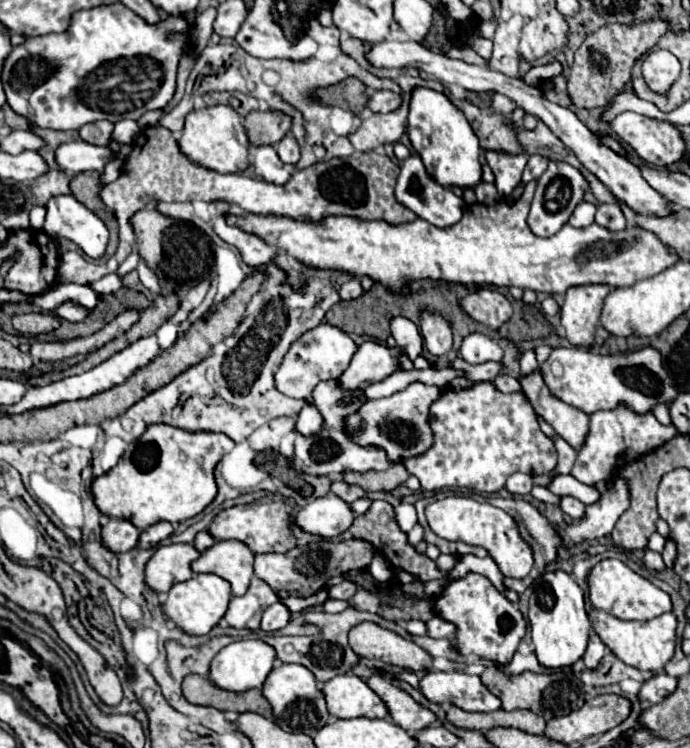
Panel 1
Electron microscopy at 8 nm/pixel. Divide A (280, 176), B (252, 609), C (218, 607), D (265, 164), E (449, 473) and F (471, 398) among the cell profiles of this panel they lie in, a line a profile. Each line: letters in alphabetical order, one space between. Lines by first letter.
A D
B
C
E F

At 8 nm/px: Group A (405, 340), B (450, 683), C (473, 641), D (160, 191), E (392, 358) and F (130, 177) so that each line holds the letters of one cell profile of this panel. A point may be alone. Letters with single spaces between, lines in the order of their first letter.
A
B
C
D F
E

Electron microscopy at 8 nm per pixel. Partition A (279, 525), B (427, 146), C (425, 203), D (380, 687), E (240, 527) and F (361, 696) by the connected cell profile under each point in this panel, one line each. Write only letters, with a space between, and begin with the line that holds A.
A E
B
C
D
F

